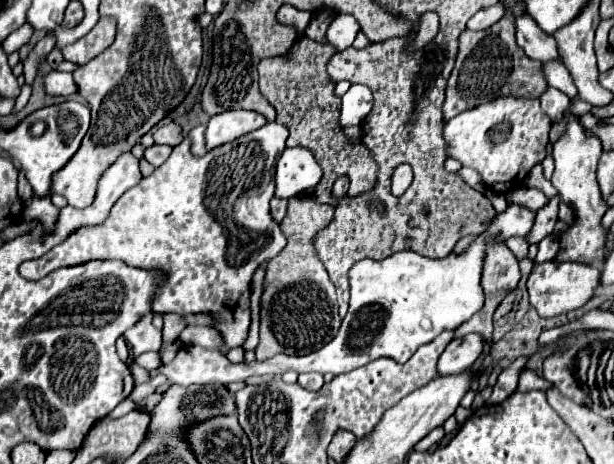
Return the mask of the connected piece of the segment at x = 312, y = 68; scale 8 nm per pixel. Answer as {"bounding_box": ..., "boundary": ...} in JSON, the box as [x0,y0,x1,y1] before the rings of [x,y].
{"bounding_box":[259,36,377,204],"boundary":[[[301,36],[285,56],[263,58],[259,62],[261,94],[277,110],[277,122],[287,126],[289,130],[287,146],[307,148],[323,168],[323,178],[313,188],[313,196],[321,204],[331,200],[331,186],[343,174],[351,178],[351,186],[349,186],[351,194],[361,194],[371,190],[377,178],[377,166],[367,146],[363,146],[361,142],[349,142],[337,122],[341,100],[333,94],[335,86],[333,82],[329,82],[325,72],[325,64],[335,52],[337,50],[329,44]]]}

